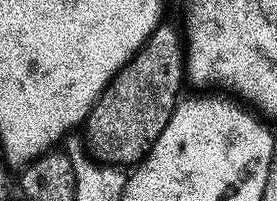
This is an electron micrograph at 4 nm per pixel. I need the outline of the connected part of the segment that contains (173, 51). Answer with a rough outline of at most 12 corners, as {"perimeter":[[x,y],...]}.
{"perimeter":[[162,22],[85,120],[91,155],[140,163],[172,117],[186,46]]}

